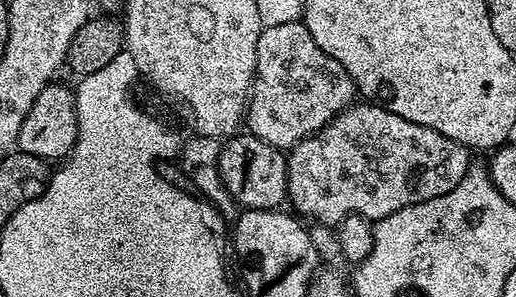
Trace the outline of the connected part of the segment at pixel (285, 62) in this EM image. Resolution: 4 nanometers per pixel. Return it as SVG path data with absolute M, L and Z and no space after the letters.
M305 23L263 28L258 39L258 70L248 93L244 117L245 127L250 127L247 128L249 135L260 138L279 150L289 150L301 140L319 132L325 124L331 124L355 100L356 89L348 70L344 70L336 58L324 54L324 50L316 46L316 38L308 34Z

